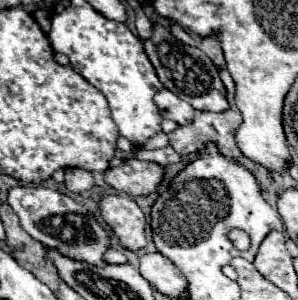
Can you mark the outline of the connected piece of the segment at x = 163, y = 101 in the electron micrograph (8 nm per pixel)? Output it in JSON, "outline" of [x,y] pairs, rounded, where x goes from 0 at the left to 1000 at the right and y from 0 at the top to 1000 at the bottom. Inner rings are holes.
{"outline":[[[537,297],[530,317],[517,323],[517,343],[530,350],[544,390],[577,397],[597,417],[638,410],[651,397],[651,363],[624,337],[611,337],[604,323],[591,323],[577,303],[564,303],[564,297]]]}

